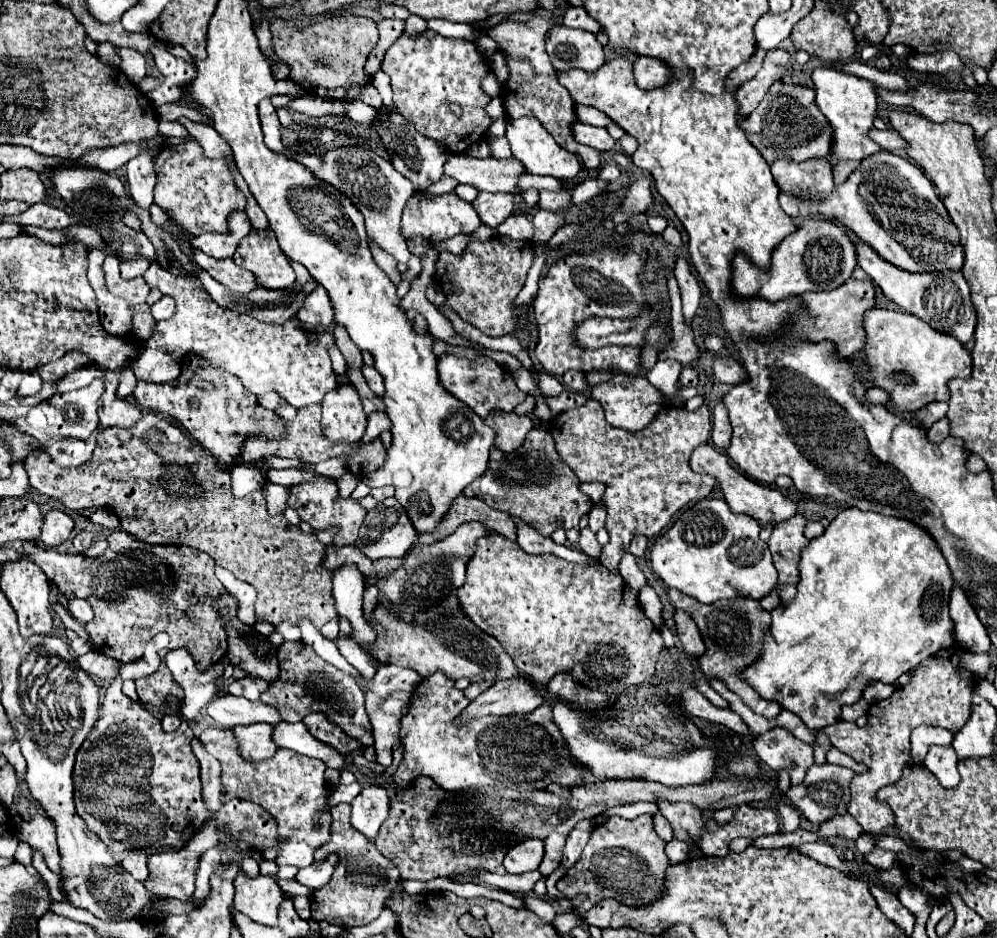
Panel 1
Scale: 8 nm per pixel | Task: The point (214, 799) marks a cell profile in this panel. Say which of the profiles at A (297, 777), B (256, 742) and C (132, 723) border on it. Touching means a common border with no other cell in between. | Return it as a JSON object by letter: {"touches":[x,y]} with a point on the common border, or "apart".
{"A":{"touches":[219,765]},"B":"apart","C":{"touches":[199,769]}}

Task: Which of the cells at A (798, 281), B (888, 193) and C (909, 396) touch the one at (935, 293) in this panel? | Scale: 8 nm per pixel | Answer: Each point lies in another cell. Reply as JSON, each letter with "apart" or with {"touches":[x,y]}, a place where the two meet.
{"A":{"touches":[856,253]},"B":{"touches":[904,268]},"C":{"touches":[933,327]}}

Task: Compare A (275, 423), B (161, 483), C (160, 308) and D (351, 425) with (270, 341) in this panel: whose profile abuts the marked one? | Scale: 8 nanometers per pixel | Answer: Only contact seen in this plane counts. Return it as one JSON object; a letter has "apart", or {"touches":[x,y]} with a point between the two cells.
{"A":{"touches":[211,363]},"B":"apart","C":{"touches":[175,306]},"D":{"touches":[330,391]}}

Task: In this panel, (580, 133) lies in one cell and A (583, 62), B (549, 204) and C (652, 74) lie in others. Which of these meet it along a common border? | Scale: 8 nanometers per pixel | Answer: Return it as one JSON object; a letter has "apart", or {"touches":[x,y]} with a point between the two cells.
{"A":"apart","B":"apart","C":"apart"}

